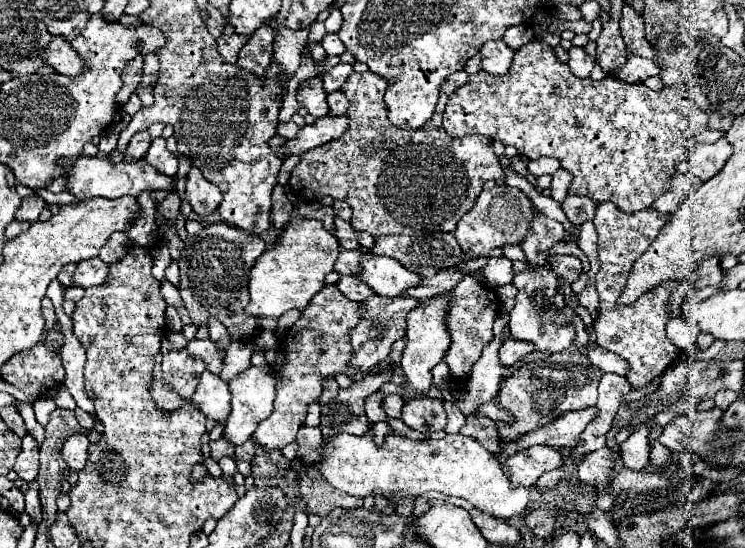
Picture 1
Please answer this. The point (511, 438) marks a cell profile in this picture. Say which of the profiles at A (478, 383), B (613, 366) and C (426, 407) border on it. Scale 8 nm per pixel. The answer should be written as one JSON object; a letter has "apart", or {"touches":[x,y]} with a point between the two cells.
{"A":{"touches":[499,389]},"B":{"touches":[591,362]},"C":"apart"}

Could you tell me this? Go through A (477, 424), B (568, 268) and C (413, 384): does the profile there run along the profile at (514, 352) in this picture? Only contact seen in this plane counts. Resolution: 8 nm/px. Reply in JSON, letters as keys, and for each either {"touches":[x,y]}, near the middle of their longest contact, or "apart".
{"A":"apart","B":"apart","C":"apart"}

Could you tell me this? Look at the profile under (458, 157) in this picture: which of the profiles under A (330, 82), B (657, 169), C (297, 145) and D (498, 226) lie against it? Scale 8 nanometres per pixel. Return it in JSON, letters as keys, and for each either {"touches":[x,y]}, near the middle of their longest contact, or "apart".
{"A":{"touches":[344,81]},"B":{"touches":[463,136]},"C":{"touches":[331,140]},"D":{"touches":[522,192]}}

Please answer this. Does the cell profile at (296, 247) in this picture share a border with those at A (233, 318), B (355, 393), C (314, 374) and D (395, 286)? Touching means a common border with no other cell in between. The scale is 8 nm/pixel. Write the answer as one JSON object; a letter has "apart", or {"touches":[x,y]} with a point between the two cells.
{"A":{"touches":[248,301]},"B":"apart","C":{"touches":[312,297]},"D":"apart"}

